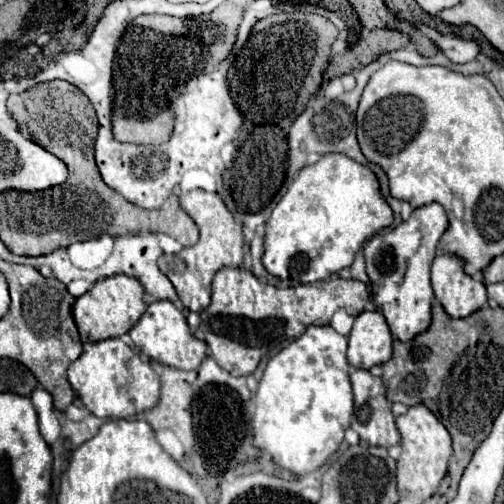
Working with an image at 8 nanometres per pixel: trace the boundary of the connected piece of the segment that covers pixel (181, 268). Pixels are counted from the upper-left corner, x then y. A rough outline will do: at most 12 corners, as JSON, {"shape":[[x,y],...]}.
{"shape":[[194,189],[180,205],[200,241],[158,267],[184,307],[210,303],[224,265],[242,265],[244,237],[218,193]]}

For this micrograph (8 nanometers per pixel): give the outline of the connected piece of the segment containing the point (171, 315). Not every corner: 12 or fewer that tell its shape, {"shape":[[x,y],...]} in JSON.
{"shape":[[154,301],[130,329],[142,355],[198,369],[204,341],[170,301]]}

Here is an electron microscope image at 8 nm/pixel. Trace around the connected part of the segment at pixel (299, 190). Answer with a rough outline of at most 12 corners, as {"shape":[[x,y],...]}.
{"shape":[[342,153],[302,167],[268,219],[268,273],[314,283],[392,223]]}

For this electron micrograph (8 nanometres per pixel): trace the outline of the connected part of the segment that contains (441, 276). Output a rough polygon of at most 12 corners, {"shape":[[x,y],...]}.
{"shape":[[436,255],[432,289],[444,311],[468,317],[486,287],[456,255]]}

